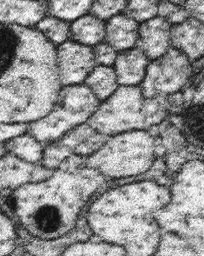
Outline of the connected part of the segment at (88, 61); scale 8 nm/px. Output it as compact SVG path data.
M74 40L58 44L57 57L63 86L84 84L88 74L97 66L93 49Z

